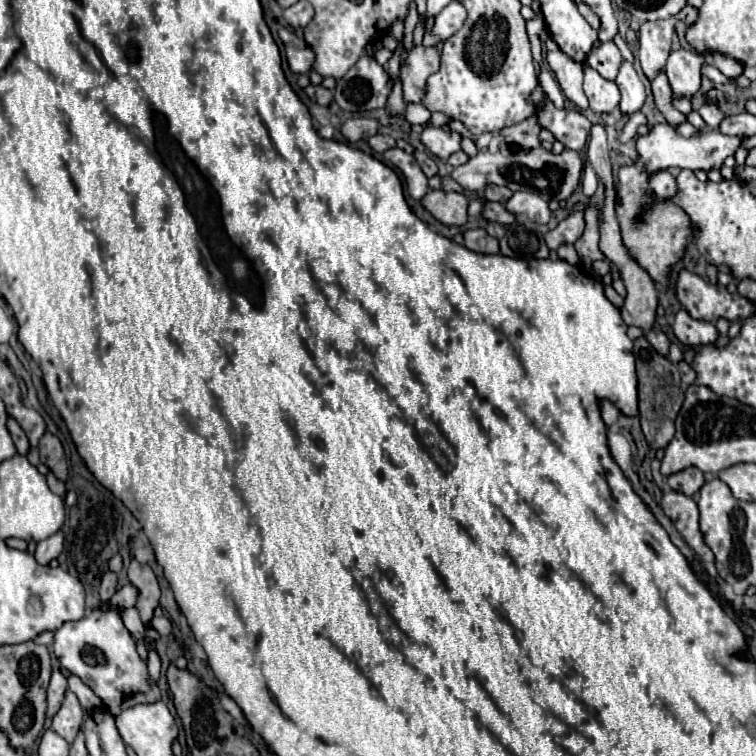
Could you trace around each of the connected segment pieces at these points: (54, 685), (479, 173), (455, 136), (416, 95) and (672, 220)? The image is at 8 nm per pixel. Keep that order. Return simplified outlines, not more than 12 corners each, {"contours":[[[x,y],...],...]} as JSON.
{"contours":[[[54,670],[48,686],[48,718],[60,710],[68,682]],[[536,116],[492,134],[452,170],[470,192],[488,184],[566,200],[578,152],[540,146]],[[424,128],[420,142],[440,160],[460,150],[460,134]],[[412,46],[400,68],[406,102],[420,102],[440,66],[436,48]],[[656,124],[618,172],[618,220],[632,258],[666,286],[692,238],[672,202],[650,204],[656,170],[720,168],[744,136]]]}

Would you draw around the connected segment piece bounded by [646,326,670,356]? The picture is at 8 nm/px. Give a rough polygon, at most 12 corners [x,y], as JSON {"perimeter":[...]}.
{"perimeter":[[654,326],[646,340],[660,352],[668,356],[668,338]]}

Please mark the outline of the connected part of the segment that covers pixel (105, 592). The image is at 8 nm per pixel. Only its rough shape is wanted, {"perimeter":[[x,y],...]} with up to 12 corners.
{"perimeter":[[106,572],[100,584],[100,598],[110,600],[116,592],[116,574]]}

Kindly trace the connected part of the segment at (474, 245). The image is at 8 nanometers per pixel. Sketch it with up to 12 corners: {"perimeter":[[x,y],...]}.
{"perimeter":[[484,228],[464,232],[464,246],[480,254],[498,254],[498,240]]}

